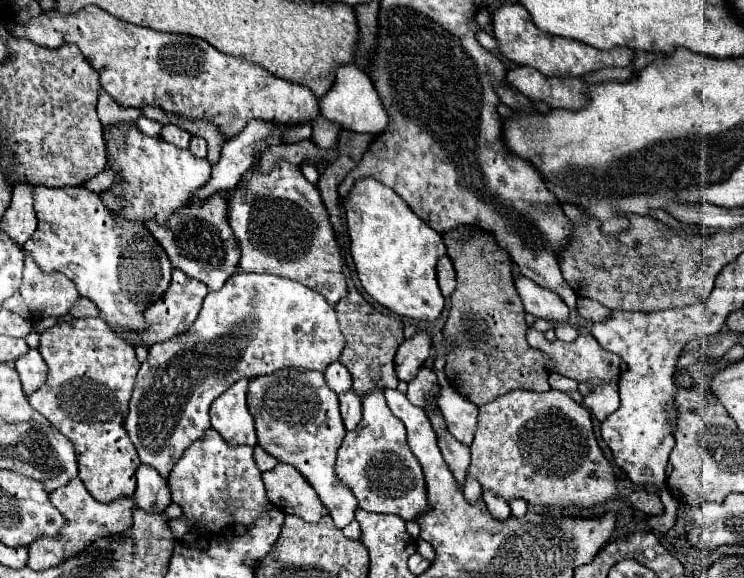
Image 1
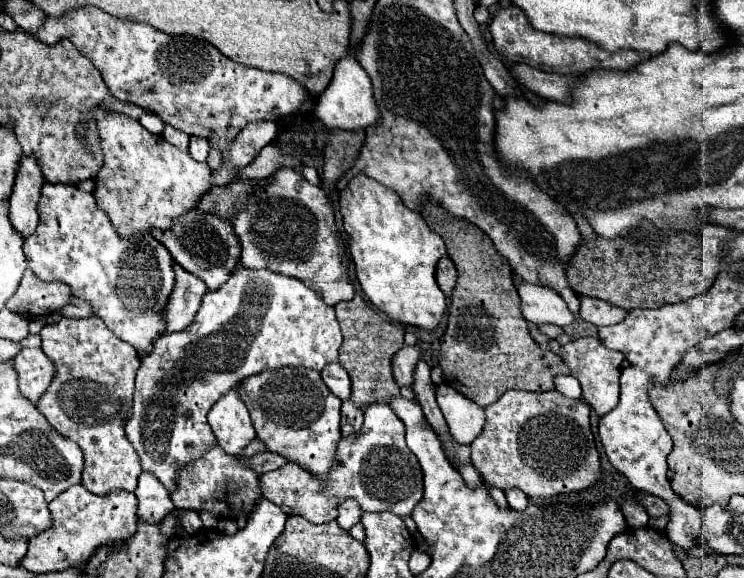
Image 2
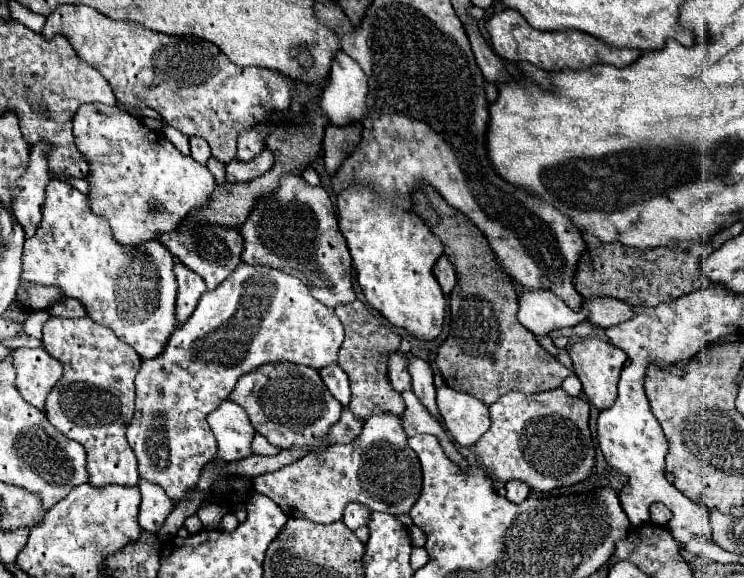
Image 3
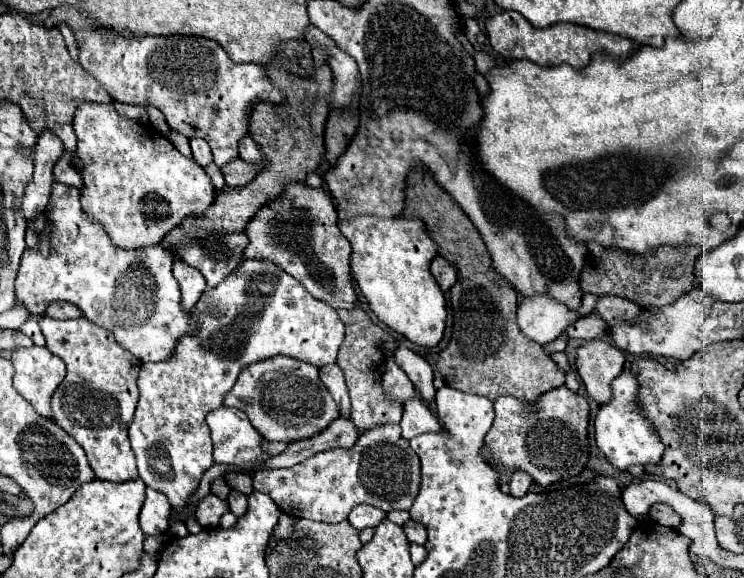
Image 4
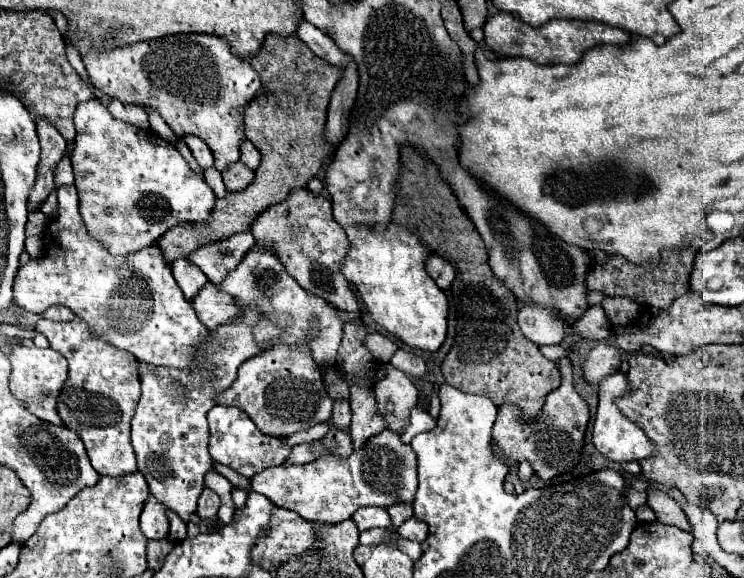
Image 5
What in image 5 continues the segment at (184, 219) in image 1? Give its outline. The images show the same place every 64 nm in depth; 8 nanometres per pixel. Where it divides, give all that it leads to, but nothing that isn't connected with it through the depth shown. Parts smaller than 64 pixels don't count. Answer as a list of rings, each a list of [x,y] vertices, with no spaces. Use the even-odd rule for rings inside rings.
[[[250,232],[234,234],[226,240],[218,240],[196,248],[186,258],[196,264],[212,284],[220,284],[230,270],[234,270],[248,250],[254,246],[254,236]]]

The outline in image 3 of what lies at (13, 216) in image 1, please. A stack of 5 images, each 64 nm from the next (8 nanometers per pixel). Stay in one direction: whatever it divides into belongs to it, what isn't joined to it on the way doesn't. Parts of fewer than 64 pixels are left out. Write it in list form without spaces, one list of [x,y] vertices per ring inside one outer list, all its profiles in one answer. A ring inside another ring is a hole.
[[[32,148],[26,172],[18,180],[18,194],[12,200],[14,218],[24,228],[26,239],[32,237],[40,224],[40,206],[44,202],[44,188],[50,178],[48,164],[44,160],[44,148]]]

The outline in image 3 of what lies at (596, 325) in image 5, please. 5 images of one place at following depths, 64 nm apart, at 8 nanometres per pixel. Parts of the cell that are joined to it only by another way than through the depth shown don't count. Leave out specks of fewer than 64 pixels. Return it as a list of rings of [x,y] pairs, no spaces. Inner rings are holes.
[[[584,322],[584,324],[578,324],[578,326],[574,326],[572,330],[570,328],[564,328],[564,330],[552,330],[550,332],[550,338],[554,340],[554,338],[558,338],[558,336],[588,336],[590,332],[592,332],[592,324],[590,322]]]

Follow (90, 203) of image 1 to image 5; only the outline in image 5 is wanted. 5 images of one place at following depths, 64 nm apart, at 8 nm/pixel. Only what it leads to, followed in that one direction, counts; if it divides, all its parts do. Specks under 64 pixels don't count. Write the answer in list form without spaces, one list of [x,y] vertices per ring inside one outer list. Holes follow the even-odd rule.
[[[58,186],[58,216],[48,224],[43,234],[44,252],[40,258],[30,258],[20,266],[14,280],[14,300],[28,312],[42,314],[54,304],[68,306],[82,318],[96,336],[104,336],[110,344],[120,350],[132,352],[140,362],[146,364],[164,364],[186,370],[192,362],[194,348],[208,336],[208,328],[198,320],[190,302],[186,302],[182,290],[178,288],[170,264],[156,246],[142,248],[128,256],[114,256],[98,242],[84,226],[84,220],[78,210],[78,192],[74,186]]]

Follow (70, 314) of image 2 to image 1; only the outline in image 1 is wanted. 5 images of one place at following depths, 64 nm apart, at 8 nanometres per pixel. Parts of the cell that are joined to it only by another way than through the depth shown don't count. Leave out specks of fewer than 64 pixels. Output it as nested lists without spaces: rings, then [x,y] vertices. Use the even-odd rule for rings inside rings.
[[[80,298],[76,302],[76,308],[72,308],[70,312],[74,318],[96,318],[100,316],[100,310],[96,308],[96,304],[92,304],[92,300],[88,298]]]

